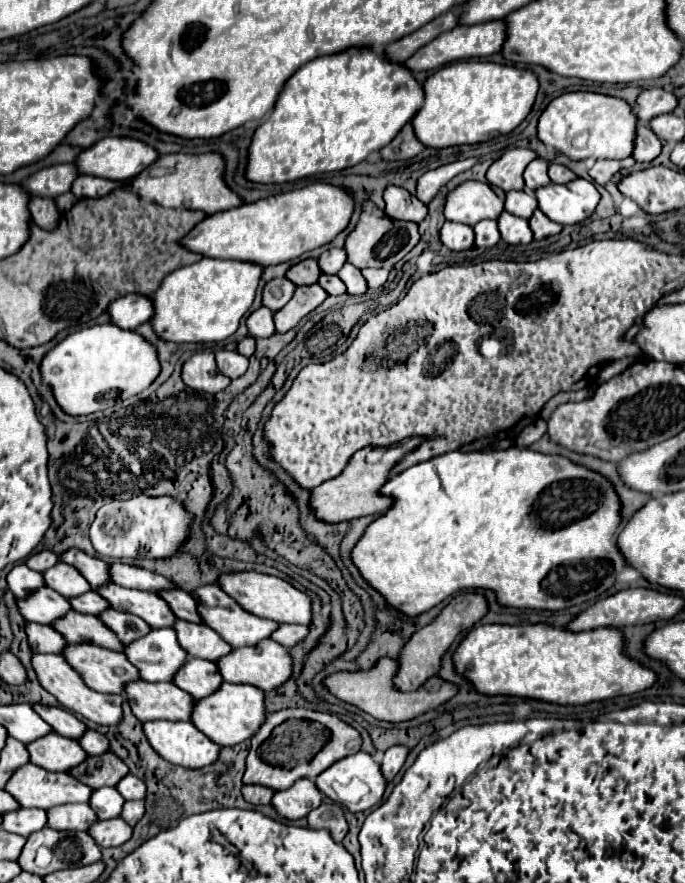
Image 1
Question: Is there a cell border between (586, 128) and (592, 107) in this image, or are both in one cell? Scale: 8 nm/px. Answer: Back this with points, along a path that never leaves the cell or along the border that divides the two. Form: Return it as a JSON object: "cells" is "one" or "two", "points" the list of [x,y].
{"cells":"one","points":[[576,113]]}

